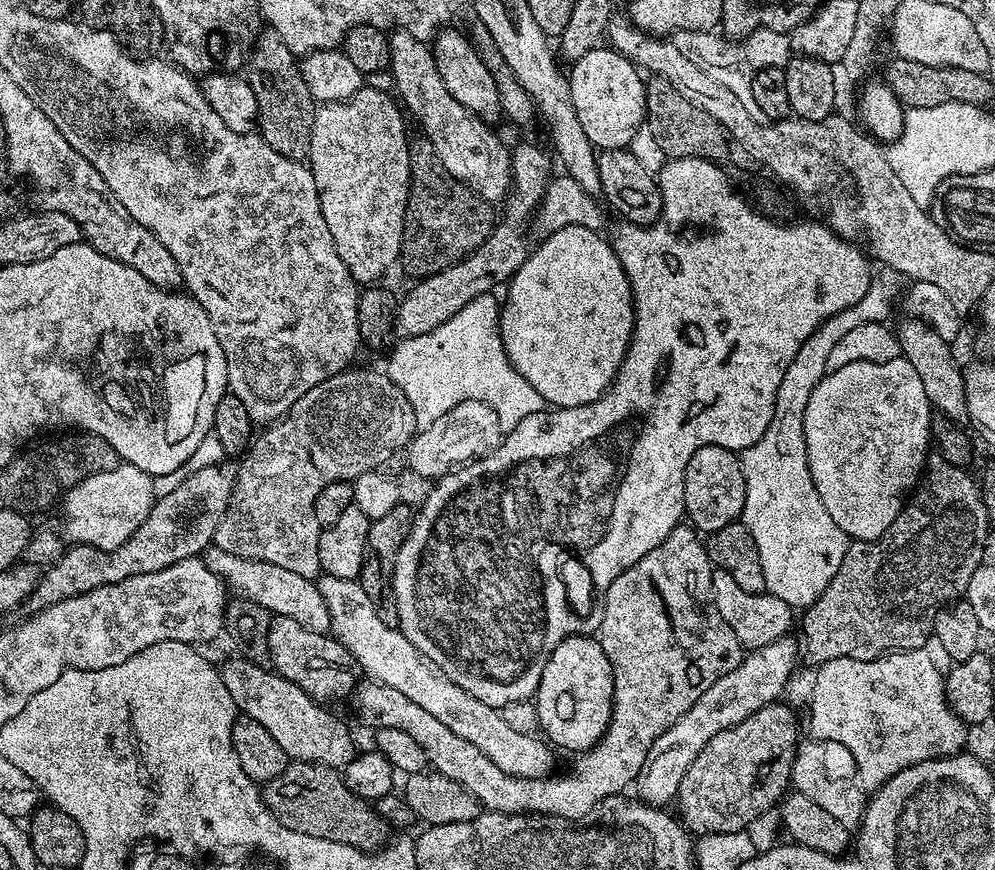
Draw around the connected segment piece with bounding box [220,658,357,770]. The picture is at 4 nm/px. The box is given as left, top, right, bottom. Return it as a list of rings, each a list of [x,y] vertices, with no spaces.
[[[243,658],[235,659],[220,668],[220,677],[222,682],[226,682],[226,690],[230,690],[230,698],[234,698],[237,709],[242,710],[243,715],[266,726],[266,730],[274,737],[274,742],[278,742],[278,746],[282,746],[282,750],[288,755],[289,761],[325,764],[343,770],[353,760],[357,752],[347,726],[334,713],[327,712],[323,703],[311,700],[297,684],[282,678],[275,670],[263,668]]]

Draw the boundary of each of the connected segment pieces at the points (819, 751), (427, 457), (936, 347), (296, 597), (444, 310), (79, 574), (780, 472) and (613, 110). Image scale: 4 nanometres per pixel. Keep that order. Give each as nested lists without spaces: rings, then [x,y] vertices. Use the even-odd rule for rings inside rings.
[[[808,738],[805,744],[804,742],[805,740],[797,747],[792,760],[791,787],[806,794],[810,802],[818,802],[818,806],[822,806],[822,810],[829,812],[832,817],[838,818],[842,826],[849,830],[859,829],[860,819],[864,816],[866,792],[856,774],[854,754],[850,754],[842,742],[815,738]]]
[[[467,400],[454,406],[454,410],[442,414],[442,418],[438,418],[433,424],[423,425],[417,431],[406,449],[408,468],[416,471],[420,476],[425,476],[428,482],[432,482],[446,475],[453,468],[492,452],[500,445],[501,439],[499,414],[489,404]]]
[[[904,318],[898,327],[900,355],[914,366],[922,387],[926,389],[926,398],[932,403],[933,409],[939,415],[953,422],[968,420],[968,407],[964,393],[964,374],[962,364],[956,361],[952,353],[953,345],[938,335],[932,327],[920,320]]]
[[[215,546],[207,549],[206,562],[210,570],[214,570],[214,574],[218,574],[239,599],[258,602],[258,606],[262,606],[273,616],[294,618],[294,622],[302,622],[306,630],[328,632],[331,629],[332,623],[326,602],[319,587],[309,577],[293,574],[291,570],[286,570],[283,566],[274,566],[270,562],[242,558]]]
[[[520,144],[511,149],[512,190],[503,205],[504,221],[501,224],[499,221],[493,227],[492,233],[488,235],[486,242],[482,242],[477,252],[446,270],[417,279],[413,283],[416,285],[405,296],[399,297],[394,329],[397,337],[430,334],[434,326],[442,326],[442,322],[454,318],[454,314],[458,314],[458,310],[462,310],[466,302],[474,302],[474,298],[495,293],[499,284],[500,287],[507,285],[512,275],[522,266],[522,262],[526,262],[530,251],[530,221],[536,215],[536,208],[540,205],[540,199],[554,172],[553,157],[545,152],[536,144]]]
[[[221,462],[218,464],[211,464],[206,468],[197,468],[195,470],[189,471],[189,476],[185,475],[178,486],[174,488],[174,490],[170,490],[166,493],[165,496],[159,497],[153,503],[152,509],[150,510],[150,514],[148,517],[144,519],[142,522],[142,526],[138,526],[138,530],[134,530],[134,534],[130,534],[130,538],[126,538],[126,542],[122,542],[122,546],[118,546],[114,550],[98,550],[94,546],[90,546],[89,544],[72,544],[71,547],[65,551],[64,557],[57,562],[57,564],[51,565],[47,569],[48,572],[44,577],[37,579],[35,581],[34,587],[32,589],[32,595],[28,597],[26,601],[26,608],[29,608],[27,611],[29,613],[41,612],[43,608],[50,606],[56,602],[62,602],[66,598],[74,598],[78,594],[86,594],[90,590],[94,590],[98,586],[110,586],[114,582],[122,582],[122,578],[134,578],[138,574],[154,574],[158,570],[166,570],[166,566],[174,566],[174,562],[182,562],[186,558],[190,558],[191,556],[199,557],[201,553],[205,551],[215,541],[216,531],[218,530],[218,526],[222,522],[222,518],[226,514],[226,510],[230,506],[230,498],[232,497],[232,491],[234,490],[234,486],[236,485],[236,468],[233,465],[228,465],[231,463]]]
[[[881,267],[872,277],[872,285],[846,310],[826,318],[810,334],[810,338],[798,350],[794,362],[778,386],[774,402],[774,418],[766,426],[766,434],[754,446],[739,453],[742,474],[746,482],[746,502],[742,522],[758,545],[758,558],[762,558],[762,574],[766,578],[767,595],[782,598],[794,610],[812,607],[830,586],[830,578],[838,574],[842,558],[846,558],[850,538],[836,525],[834,518],[826,514],[826,506],[818,498],[814,478],[810,478],[810,466],[806,458],[804,419],[806,402],[814,394],[814,386],[829,371],[827,363],[833,347],[850,330],[867,323],[883,324],[892,312],[892,303],[901,295],[902,277],[893,268]]]
[[[601,46],[582,54],[567,73],[574,120],[597,150],[628,148],[635,132],[645,123],[645,77],[641,69],[611,46]]]

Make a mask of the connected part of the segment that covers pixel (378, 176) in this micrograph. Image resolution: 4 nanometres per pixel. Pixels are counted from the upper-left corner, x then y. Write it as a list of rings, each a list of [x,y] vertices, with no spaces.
[[[365,86],[349,100],[339,100],[337,104],[320,104],[314,114],[314,130],[310,130],[310,150],[306,163],[314,174],[314,186],[318,186],[322,216],[326,218],[326,226],[330,226],[330,234],[338,246],[342,262],[346,262],[346,270],[350,270],[360,286],[375,285],[379,281],[376,279],[400,259],[412,163],[410,139],[404,129],[405,113],[401,105],[393,100],[386,93]]]

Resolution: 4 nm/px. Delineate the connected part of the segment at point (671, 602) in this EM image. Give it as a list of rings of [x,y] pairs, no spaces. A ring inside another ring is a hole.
[[[681,522],[677,524],[676,528],[668,537],[662,541],[658,546],[654,546],[654,550],[650,550],[650,554],[646,554],[634,566],[630,566],[626,571],[614,578],[614,582],[608,587],[607,592],[603,593],[602,600],[602,622],[600,623],[600,630],[598,639],[602,650],[606,654],[606,658],[612,667],[612,717],[608,723],[606,734],[601,740],[596,743],[588,751],[579,753],[575,757],[576,760],[572,764],[572,773],[569,776],[559,776],[553,774],[551,776],[544,776],[541,780],[531,780],[530,778],[522,778],[521,776],[511,776],[502,770],[498,770],[498,766],[494,766],[494,762],[490,762],[490,758],[486,758],[486,754],[482,754],[482,750],[478,750],[478,746],[470,746],[470,742],[466,742],[466,738],[458,738],[458,734],[454,734],[454,730],[450,730],[450,726],[445,726],[443,722],[438,722],[438,718],[434,718],[434,714],[429,714],[427,710],[422,710],[422,706],[417,706],[416,703],[410,702],[410,698],[405,698],[398,690],[393,690],[391,686],[380,684],[377,680],[371,678],[365,679],[363,682],[357,683],[356,691],[351,697],[350,704],[356,707],[356,716],[365,724],[369,730],[378,728],[389,728],[390,730],[403,730],[404,733],[410,734],[410,738],[414,738],[414,742],[418,742],[418,746],[422,746],[422,750],[426,754],[429,765],[435,771],[440,772],[446,778],[450,778],[454,782],[458,782],[458,786],[462,786],[470,794],[474,794],[474,798],[480,805],[482,805],[489,812],[515,812],[517,814],[543,814],[546,816],[558,816],[562,820],[575,820],[577,822],[583,821],[585,817],[591,814],[596,807],[601,804],[608,796],[621,795],[625,790],[624,787],[631,785],[635,781],[639,771],[642,770],[643,763],[646,762],[648,751],[654,746],[655,740],[682,714],[686,714],[690,710],[690,706],[714,685],[714,682],[722,678],[723,675],[729,674],[735,667],[738,667],[743,662],[746,649],[740,643],[740,639],[734,634],[734,630],[730,630],[730,626],[726,626],[726,622],[722,618],[722,614],[718,614],[715,604],[712,602],[712,573],[714,569],[712,566],[712,559],[708,556],[708,550],[705,541],[701,539],[695,528],[689,526],[687,523]]]

